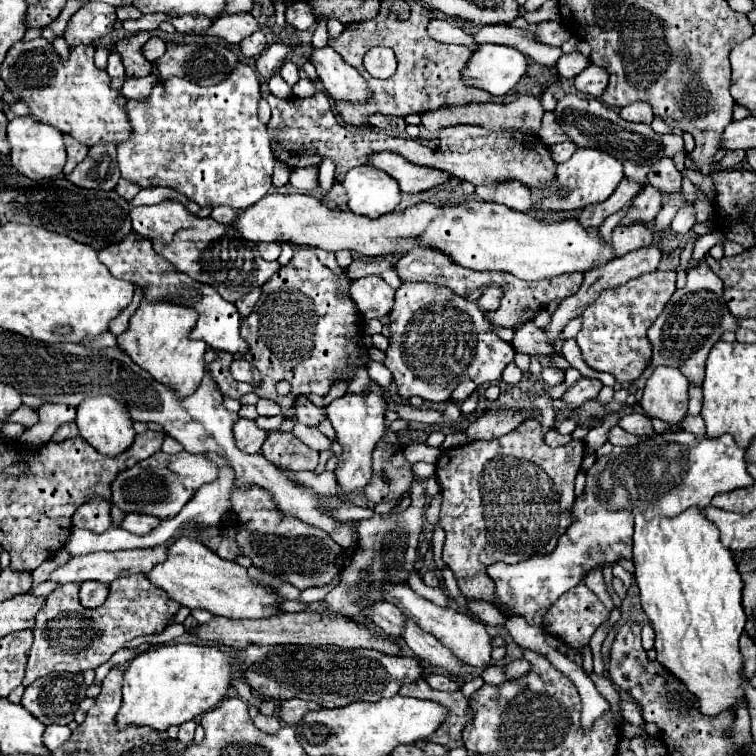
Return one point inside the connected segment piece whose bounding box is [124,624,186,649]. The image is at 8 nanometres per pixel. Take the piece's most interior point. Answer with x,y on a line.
173,631

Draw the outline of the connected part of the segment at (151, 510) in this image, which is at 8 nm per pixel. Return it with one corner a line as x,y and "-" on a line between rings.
188,451
180,453
154,453
144,463
136,463
134,467
118,473
112,481
112,493
114,503
126,511
126,513
140,513
140,515
154,515
158,519
172,519
180,513
180,509
194,497
194,493
206,485
214,483
218,479
220,467
208,459
206,453
192,455

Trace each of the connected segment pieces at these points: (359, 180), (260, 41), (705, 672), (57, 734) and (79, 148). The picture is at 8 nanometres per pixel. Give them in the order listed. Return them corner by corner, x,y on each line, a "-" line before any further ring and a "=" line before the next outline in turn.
370,165
350,169
342,179
342,187
348,197
346,209
368,217
380,217
394,211
402,195
392,177
=
258,29
244,41
240,41
240,49
246,57
258,57
266,49
266,35
=
692,507
676,517
658,515
646,519
642,513
634,515
634,577
640,589
642,609
656,633
656,659
698,697
704,715
734,709
734,705
744,699
744,693
740,693
742,657
738,651
738,639
746,623
740,605
742,579
732,553
720,543
718,527
704,515
704,509
=
48,725
46,731
44,731
44,745
54,751
58,749
64,741
70,739
70,729
68,727
62,727
62,725
=
64,135
64,143
66,143
66,151
68,151
68,161
64,165
64,175
68,175
88,155
88,147
78,143
72,135

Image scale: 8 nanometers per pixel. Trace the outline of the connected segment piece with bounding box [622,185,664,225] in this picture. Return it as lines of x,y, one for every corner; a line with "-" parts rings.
644,185
642,191
634,197
632,207
628,211
628,217
622,221
622,225
628,225
630,221
654,221
656,213
662,209
662,191
654,189
652,185

